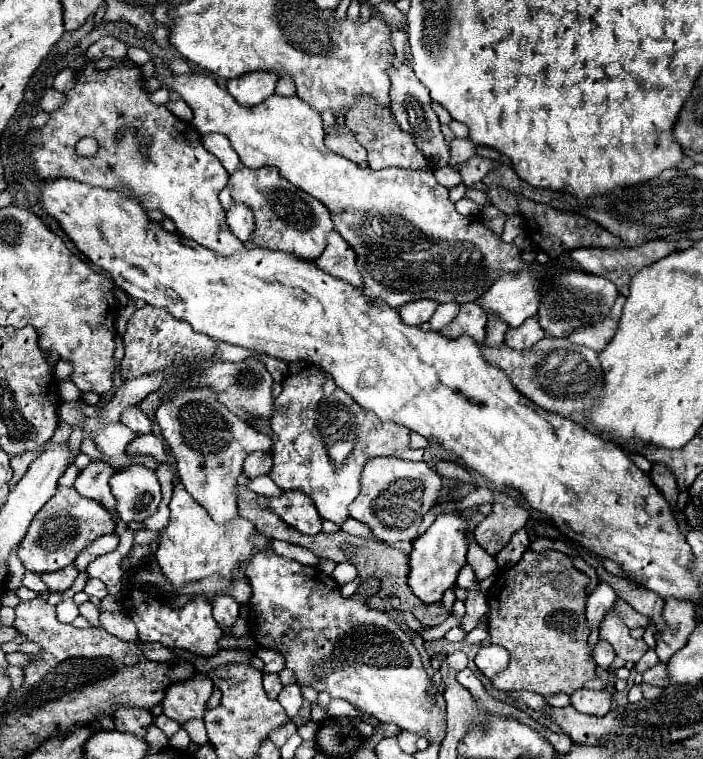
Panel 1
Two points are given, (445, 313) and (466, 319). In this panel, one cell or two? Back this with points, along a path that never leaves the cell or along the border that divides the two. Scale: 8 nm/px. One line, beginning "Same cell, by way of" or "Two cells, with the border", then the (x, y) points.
Two cells, with the border (440, 332), (443, 328), (446, 328), (451, 322), (453, 322), (453, 320), (457, 317), (460, 305)

